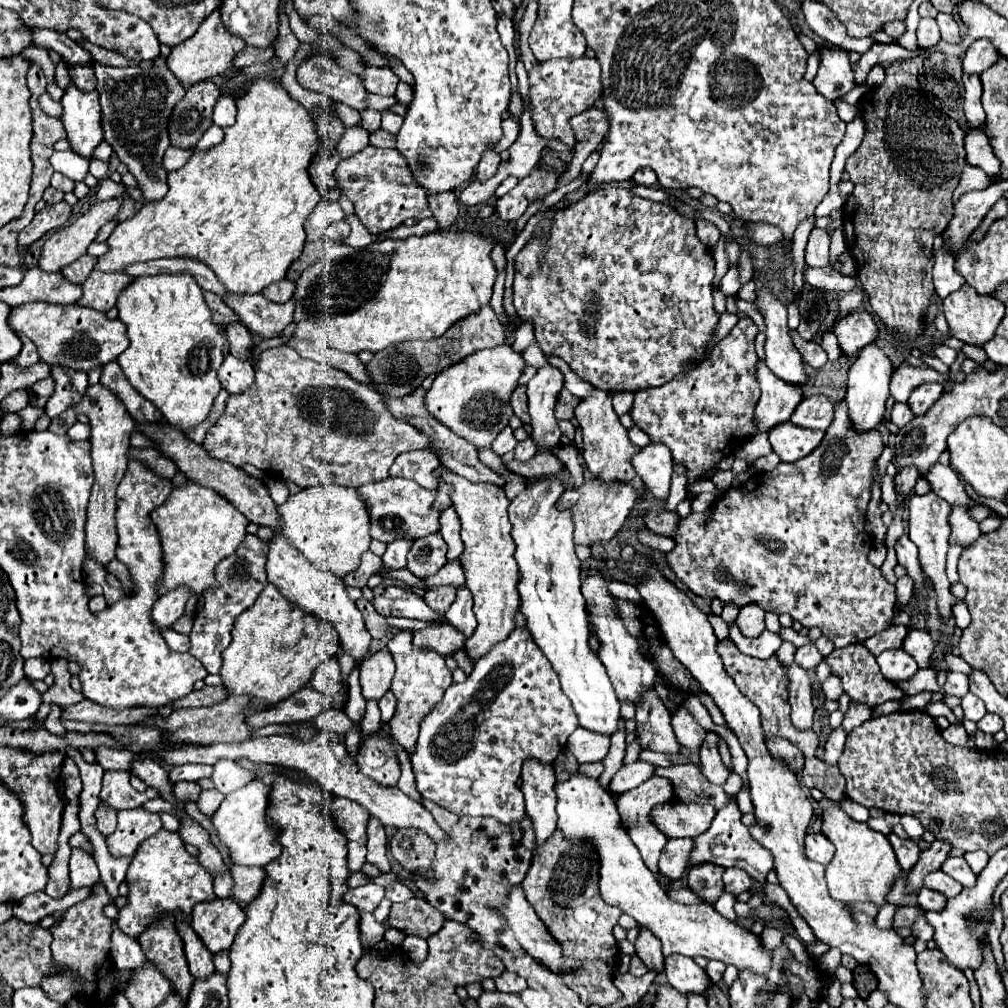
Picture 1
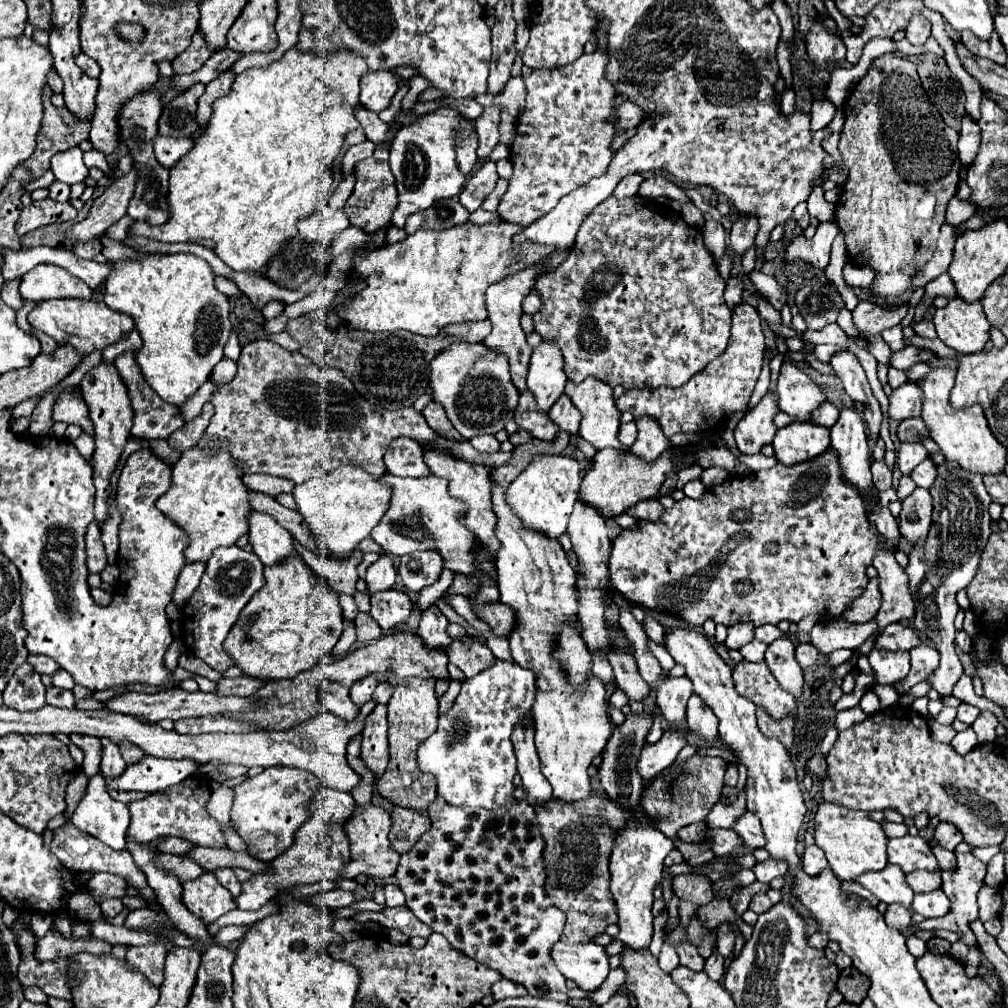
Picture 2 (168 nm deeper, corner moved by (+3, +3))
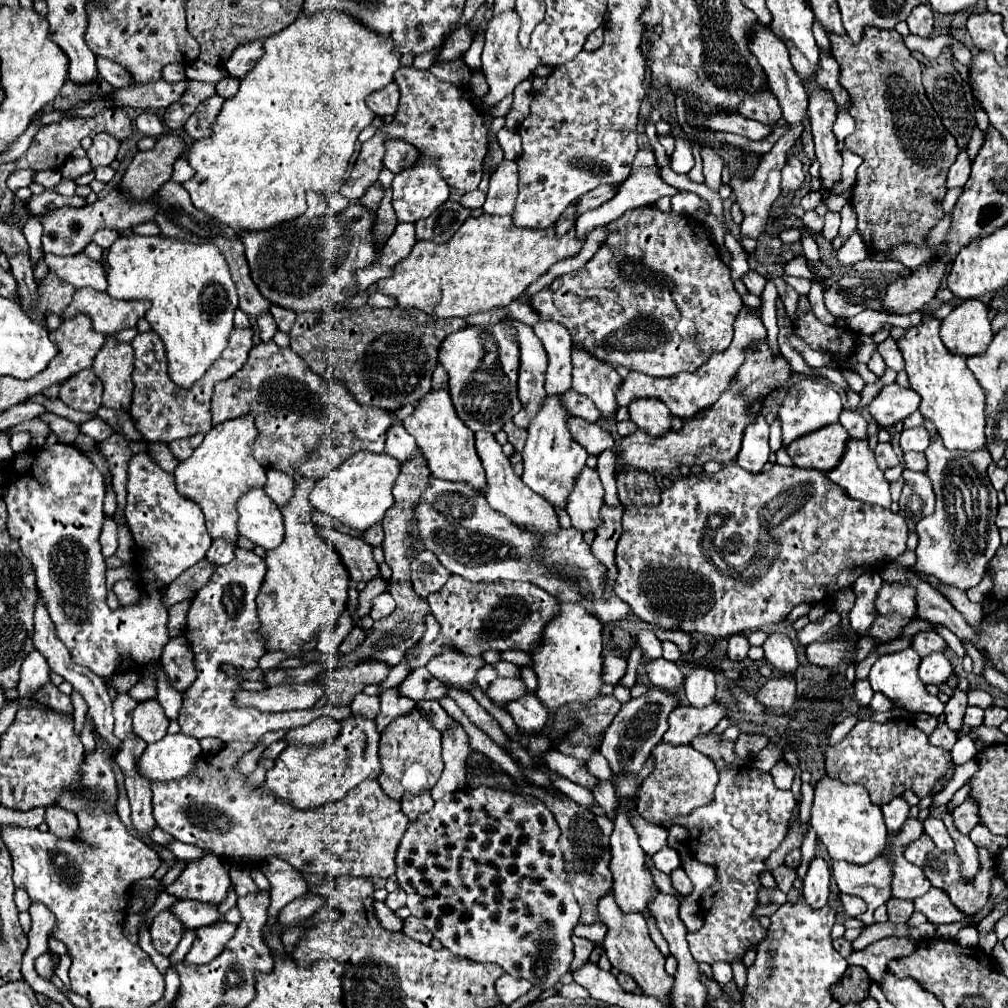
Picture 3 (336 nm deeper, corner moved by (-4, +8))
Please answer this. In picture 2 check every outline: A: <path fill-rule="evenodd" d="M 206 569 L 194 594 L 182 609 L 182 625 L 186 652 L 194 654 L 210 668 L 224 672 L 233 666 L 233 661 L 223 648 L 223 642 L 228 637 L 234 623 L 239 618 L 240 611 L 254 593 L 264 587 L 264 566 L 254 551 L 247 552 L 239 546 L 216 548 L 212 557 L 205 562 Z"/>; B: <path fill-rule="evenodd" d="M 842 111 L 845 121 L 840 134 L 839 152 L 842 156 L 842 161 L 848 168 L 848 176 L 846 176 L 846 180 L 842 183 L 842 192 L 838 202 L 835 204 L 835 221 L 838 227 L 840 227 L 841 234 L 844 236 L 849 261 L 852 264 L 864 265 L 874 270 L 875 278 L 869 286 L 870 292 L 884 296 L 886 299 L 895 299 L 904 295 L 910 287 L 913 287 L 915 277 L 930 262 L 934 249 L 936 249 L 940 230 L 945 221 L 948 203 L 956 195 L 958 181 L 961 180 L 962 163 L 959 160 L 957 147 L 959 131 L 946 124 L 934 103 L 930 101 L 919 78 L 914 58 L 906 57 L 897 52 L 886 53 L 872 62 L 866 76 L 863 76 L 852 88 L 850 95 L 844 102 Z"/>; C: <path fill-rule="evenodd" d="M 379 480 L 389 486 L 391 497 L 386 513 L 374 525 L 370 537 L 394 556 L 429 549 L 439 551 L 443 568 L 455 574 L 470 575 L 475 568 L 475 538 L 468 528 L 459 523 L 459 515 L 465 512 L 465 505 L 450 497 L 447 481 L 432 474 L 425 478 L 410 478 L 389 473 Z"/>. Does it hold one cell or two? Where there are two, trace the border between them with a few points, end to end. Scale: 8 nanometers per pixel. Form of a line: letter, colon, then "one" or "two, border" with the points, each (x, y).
A: one
B: one
C: one

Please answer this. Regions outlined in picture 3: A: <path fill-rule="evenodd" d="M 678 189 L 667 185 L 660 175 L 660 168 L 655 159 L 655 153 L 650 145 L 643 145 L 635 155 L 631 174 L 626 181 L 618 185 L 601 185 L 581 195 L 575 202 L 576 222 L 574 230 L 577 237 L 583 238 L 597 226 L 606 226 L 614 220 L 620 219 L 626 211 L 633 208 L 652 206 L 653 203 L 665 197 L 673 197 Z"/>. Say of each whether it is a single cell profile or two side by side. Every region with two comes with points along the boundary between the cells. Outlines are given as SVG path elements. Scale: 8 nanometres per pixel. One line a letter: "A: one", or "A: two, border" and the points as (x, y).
A: two, border (619, 186), (609, 200), (599, 206), (586, 210), (577, 217)

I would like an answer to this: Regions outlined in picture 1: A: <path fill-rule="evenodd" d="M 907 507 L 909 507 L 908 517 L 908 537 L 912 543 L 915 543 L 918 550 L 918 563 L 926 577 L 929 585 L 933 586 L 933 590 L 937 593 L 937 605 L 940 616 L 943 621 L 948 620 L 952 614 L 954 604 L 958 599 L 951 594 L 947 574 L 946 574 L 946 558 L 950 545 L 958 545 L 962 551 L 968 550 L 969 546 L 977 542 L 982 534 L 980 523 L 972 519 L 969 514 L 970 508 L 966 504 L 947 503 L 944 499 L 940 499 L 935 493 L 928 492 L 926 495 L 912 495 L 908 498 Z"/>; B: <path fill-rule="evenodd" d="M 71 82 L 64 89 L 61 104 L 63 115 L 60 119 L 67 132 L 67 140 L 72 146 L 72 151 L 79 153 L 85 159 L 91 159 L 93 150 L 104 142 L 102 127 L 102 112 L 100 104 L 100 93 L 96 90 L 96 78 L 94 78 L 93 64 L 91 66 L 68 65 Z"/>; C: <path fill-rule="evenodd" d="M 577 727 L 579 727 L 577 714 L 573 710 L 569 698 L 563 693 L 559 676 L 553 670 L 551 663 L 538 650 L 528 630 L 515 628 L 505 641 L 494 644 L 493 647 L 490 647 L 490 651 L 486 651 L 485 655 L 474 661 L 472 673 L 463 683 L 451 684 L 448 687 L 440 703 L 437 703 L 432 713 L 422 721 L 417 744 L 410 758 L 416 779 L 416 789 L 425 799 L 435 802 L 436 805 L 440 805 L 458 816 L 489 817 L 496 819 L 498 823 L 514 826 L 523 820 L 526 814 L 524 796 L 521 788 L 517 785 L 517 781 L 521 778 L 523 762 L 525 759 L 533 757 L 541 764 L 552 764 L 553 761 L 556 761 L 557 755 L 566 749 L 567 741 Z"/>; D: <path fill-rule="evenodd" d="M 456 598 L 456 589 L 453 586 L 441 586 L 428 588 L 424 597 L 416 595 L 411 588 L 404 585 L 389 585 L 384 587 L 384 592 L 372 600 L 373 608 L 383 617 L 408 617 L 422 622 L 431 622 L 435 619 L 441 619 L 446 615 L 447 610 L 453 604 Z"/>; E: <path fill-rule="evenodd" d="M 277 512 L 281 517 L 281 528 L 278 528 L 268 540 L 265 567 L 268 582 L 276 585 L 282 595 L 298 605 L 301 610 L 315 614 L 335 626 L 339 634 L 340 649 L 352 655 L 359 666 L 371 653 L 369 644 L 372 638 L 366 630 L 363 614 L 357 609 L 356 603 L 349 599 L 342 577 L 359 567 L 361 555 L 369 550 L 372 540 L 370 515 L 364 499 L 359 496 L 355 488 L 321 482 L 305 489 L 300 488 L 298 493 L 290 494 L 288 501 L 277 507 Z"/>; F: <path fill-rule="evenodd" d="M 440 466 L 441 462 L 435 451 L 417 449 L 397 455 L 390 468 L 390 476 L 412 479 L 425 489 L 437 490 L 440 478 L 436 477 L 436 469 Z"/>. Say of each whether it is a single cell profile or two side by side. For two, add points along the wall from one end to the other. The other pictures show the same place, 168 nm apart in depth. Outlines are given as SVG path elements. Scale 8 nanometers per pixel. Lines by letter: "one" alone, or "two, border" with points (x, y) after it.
A: two, border (950, 505), (947, 518), (949, 525), (948, 542), (950, 544)
B: two, border (71, 82), (81, 90), (95, 90)
C: one
D: two, border (424, 597), (423, 600), (428, 606), (435, 613), (442, 616)
E: two, border (275, 533), (282, 533), (318, 568), (327, 570), (341, 579)
F: one

